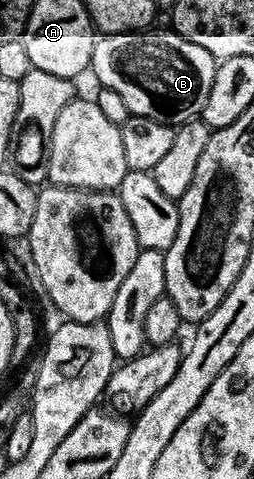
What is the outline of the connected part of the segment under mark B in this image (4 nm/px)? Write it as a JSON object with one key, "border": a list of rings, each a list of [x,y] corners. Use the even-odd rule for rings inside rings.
{"border":[[[152,26],[147,30],[141,30],[139,32],[109,32],[101,35],[97,39],[94,50],[92,51],[91,75],[96,75],[97,85],[100,88],[109,88],[119,94],[122,102],[126,102],[126,106],[131,115],[141,116],[142,118],[154,118],[154,122],[162,122],[163,124],[173,126],[191,124],[193,120],[197,119],[203,113],[204,107],[206,106],[206,98],[210,98],[210,86],[214,86],[214,74],[216,73],[218,61],[216,57],[210,54],[210,50],[202,50],[202,46],[194,46],[194,42],[182,38],[175,30],[169,30],[167,27],[165,27],[166,29],[156,27]]]}

